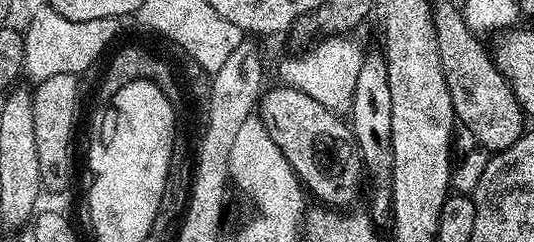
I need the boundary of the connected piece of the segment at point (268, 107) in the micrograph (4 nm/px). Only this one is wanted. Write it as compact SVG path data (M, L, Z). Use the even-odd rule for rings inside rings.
M284 83L278 86L270 93L268 90L259 101L259 116L267 135L275 139L275 147L283 151L302 186L312 196L314 193L322 206L352 206L349 204L356 199L357 188L361 185L361 179L363 181L363 166L360 148L346 118L323 107L323 103L311 99L311 95L303 91Z

